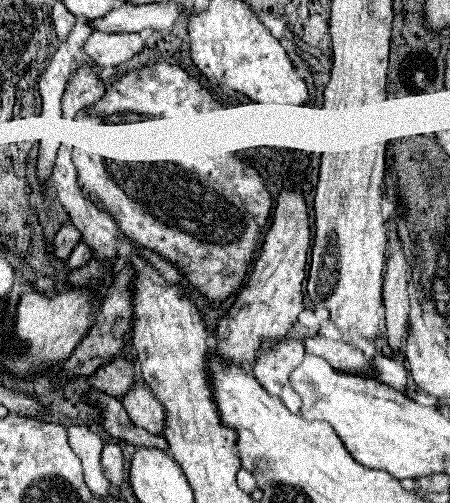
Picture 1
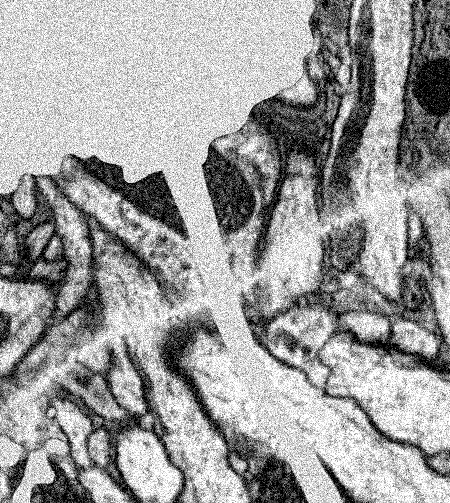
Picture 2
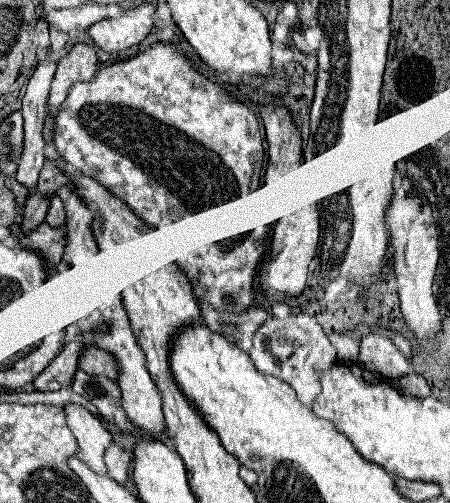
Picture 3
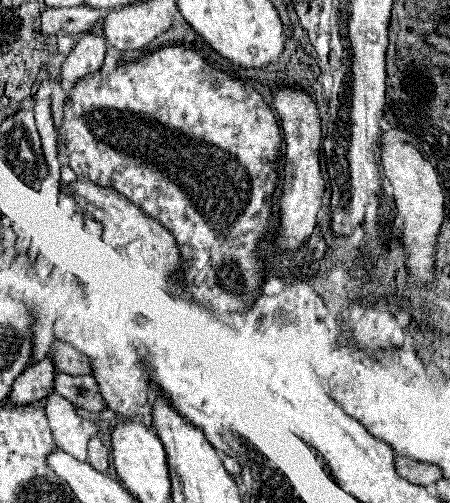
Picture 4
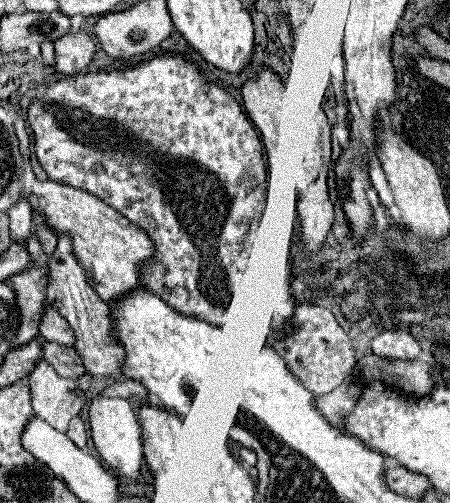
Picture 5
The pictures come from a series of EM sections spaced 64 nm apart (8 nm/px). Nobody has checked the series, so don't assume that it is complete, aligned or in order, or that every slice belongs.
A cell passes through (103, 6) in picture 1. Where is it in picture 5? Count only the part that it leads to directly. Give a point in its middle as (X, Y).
(36, 0)

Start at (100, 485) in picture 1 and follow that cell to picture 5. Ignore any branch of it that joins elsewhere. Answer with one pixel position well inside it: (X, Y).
(52, 398)

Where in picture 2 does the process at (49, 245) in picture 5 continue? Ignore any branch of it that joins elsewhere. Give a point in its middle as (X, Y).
(54, 251)

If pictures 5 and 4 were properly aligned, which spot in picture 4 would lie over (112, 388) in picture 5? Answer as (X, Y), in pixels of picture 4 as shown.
(127, 408)

